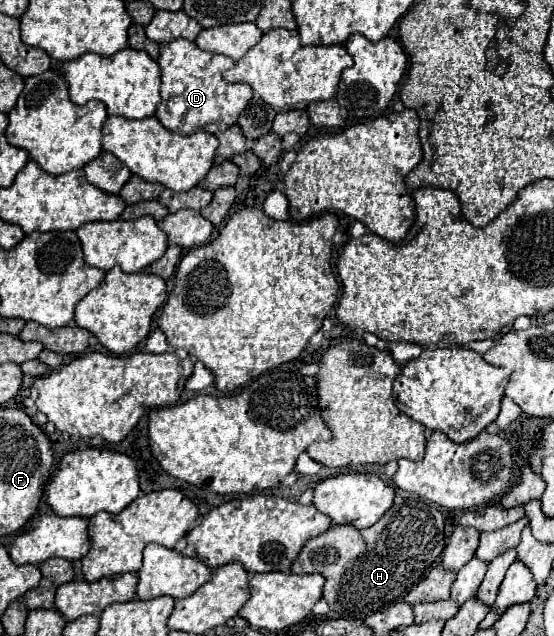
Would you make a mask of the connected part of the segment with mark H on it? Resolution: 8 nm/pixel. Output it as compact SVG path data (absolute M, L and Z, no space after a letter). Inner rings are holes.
M396 490L392 508L374 526L364 530L348 524L332 526L332 530L310 538L302 546L298 558L292 562L290 572L322 574L326 578L322 598L326 598L330 608L344 618L366 618L368 614L374 614L376 610L382 610L392 602L404 598L404 594L408 594L408 590L412 590L412 586L438 562L444 546L444 516L440 514L438 506L422 502L422 498L416 494L404 494L402 490Z

